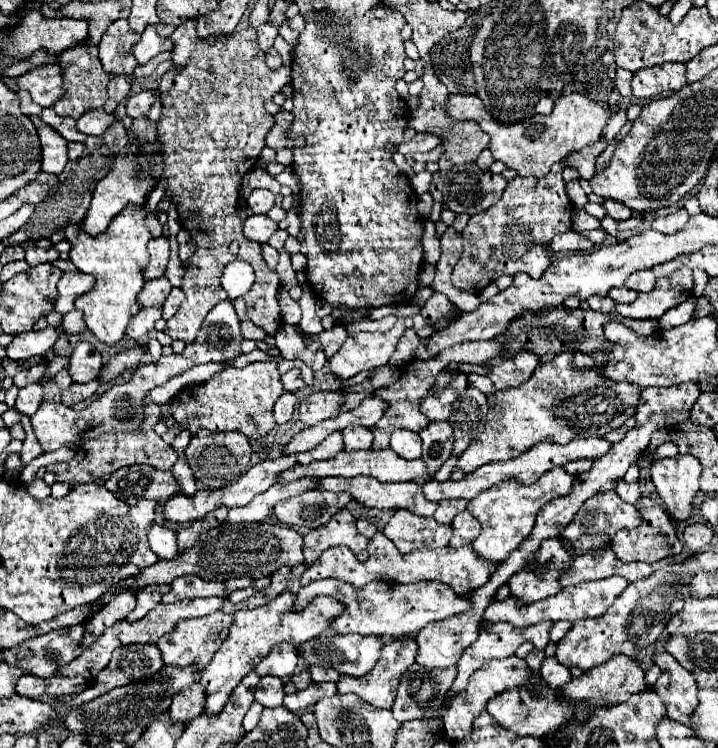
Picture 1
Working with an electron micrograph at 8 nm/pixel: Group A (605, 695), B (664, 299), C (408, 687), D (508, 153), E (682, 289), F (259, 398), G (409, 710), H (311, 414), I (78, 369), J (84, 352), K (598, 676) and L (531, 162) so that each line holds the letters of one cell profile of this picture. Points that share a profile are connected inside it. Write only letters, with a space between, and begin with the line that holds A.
A K
B E
C G
D L
F
H
I J

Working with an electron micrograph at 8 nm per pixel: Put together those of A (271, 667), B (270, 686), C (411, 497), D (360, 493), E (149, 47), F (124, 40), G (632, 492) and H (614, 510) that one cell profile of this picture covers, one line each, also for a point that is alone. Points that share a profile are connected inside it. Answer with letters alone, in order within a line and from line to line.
A
B
C D
E
F
G
H

